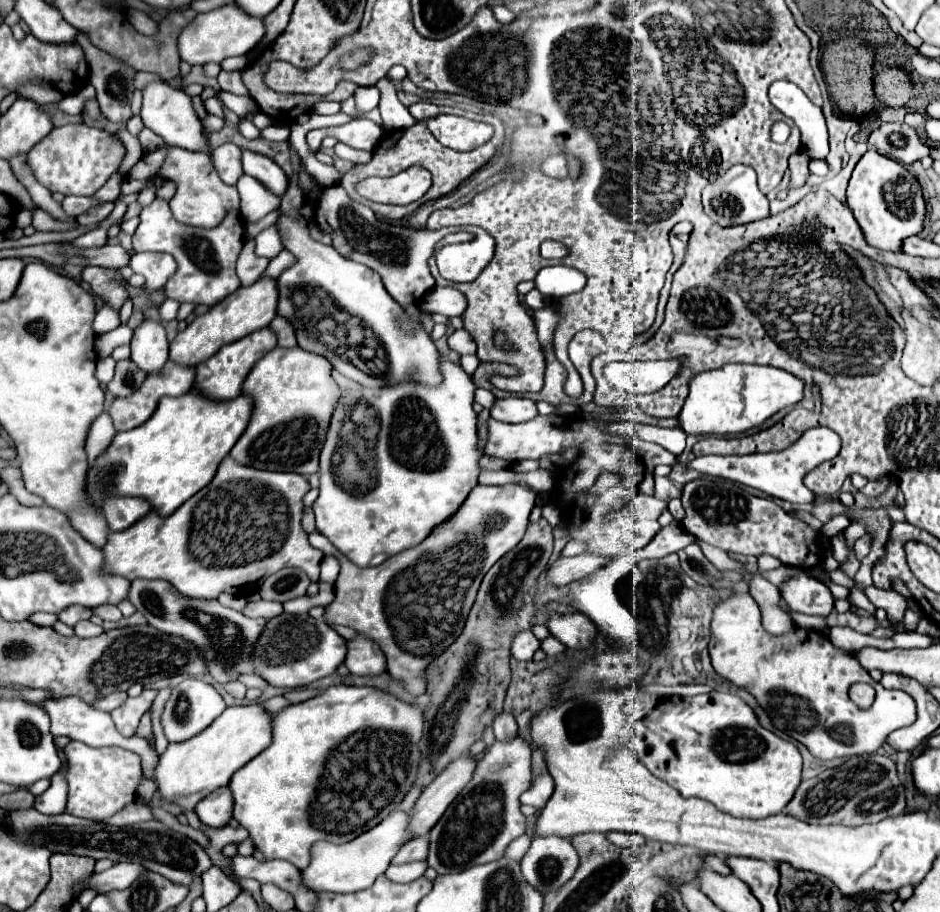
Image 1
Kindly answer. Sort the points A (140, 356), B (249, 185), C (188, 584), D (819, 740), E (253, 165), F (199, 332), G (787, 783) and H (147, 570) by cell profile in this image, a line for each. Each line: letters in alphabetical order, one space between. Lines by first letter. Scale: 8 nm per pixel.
A
B
C H
D
E
F
G

